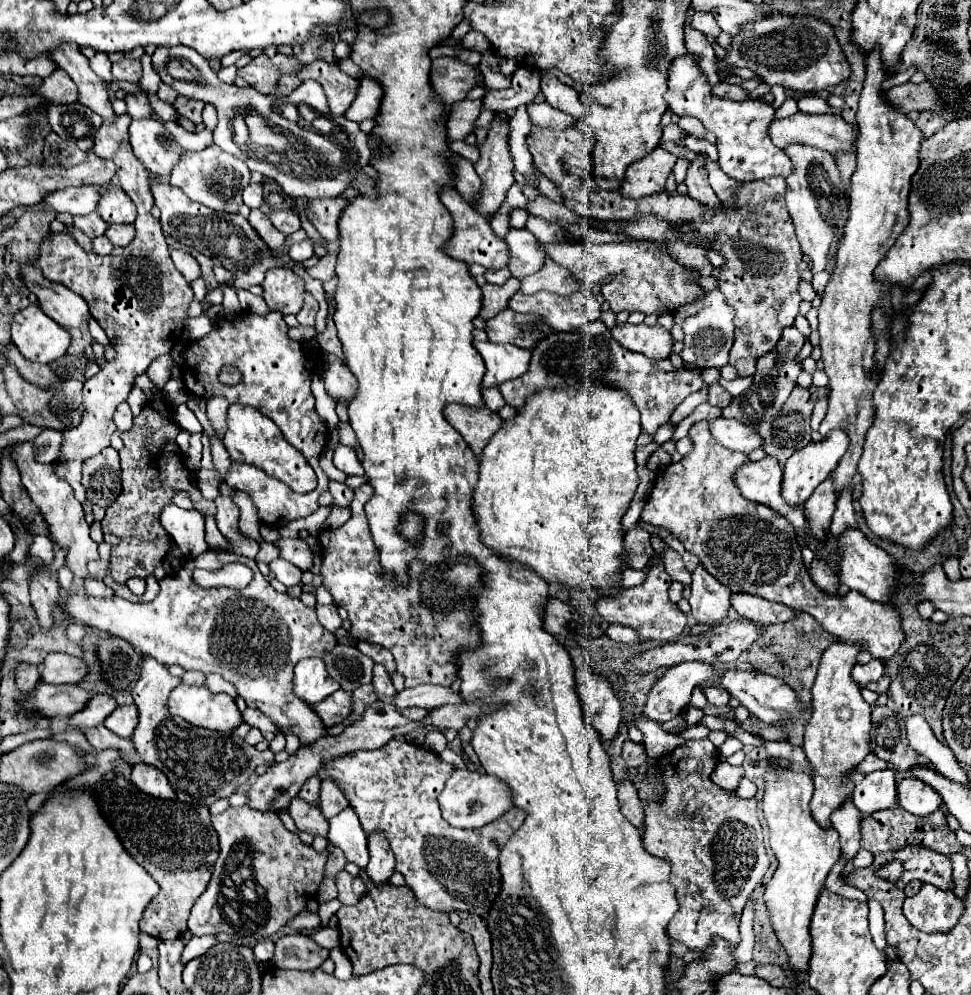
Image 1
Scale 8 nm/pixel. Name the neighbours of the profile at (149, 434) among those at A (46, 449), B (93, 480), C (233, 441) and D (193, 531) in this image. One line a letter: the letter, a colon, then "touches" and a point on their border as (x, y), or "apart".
A: apart
B: touches (120, 481)
C: apart
D: touches (161, 522)

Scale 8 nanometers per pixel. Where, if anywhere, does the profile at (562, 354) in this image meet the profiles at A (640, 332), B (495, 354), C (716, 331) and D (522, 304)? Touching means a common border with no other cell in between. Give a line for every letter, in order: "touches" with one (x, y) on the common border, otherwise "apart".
A: touches (629, 349)
B: touches (520, 375)
C: touches (692, 367)
D: touches (569, 331)

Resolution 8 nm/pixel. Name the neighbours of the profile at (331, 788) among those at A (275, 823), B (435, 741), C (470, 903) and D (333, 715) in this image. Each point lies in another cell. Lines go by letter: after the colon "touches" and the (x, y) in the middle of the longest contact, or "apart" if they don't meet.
A: apart
B: apart
C: touches (339, 788)
D: apart

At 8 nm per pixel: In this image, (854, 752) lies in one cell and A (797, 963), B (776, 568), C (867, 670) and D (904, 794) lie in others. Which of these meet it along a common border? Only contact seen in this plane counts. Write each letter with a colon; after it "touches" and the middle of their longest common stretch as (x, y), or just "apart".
A: touches (809, 804)
B: touches (852, 642)
C: touches (853, 678)
D: apart

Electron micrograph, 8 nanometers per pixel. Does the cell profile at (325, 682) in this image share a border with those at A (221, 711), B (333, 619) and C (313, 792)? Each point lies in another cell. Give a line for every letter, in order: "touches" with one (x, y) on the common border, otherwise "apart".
A: apart
B: apart
C: apart

